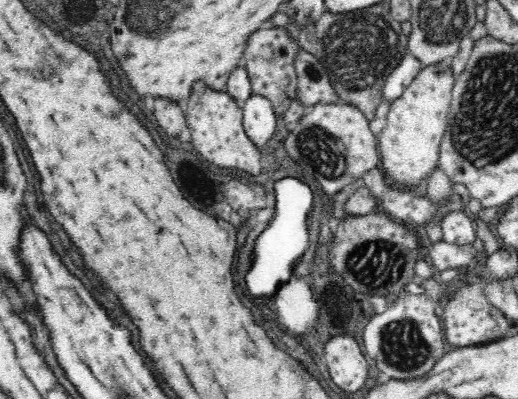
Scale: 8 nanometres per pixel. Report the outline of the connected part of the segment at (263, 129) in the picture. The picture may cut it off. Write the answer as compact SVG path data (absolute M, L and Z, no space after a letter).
M252 94L240 103L240 107L246 135L256 144L256 147L262 148L276 132L278 114L274 110L274 105L264 95Z

